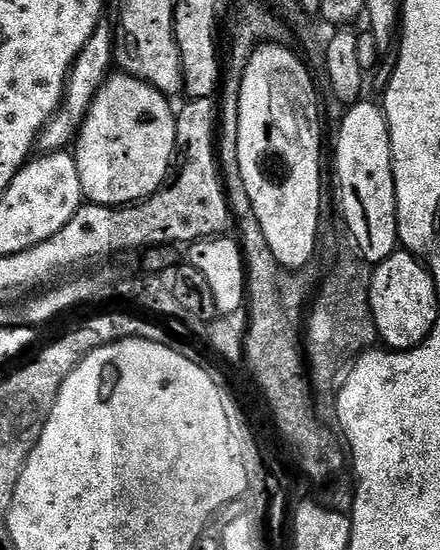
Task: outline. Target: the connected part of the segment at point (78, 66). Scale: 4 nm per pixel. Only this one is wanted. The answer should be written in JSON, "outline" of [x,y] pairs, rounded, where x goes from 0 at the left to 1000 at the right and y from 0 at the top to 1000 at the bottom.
{"outline":[[[232,42],[220,47],[207,71],[198,71],[198,85],[189,85],[189,93],[180,93],[157,131],[157,142],[148,147],[148,178],[139,182],[139,191],[125,202],[125,209],[102,225],[98,238],[84,249],[84,271],[95,280],[155,273],[173,258],[175,244],[184,240],[189,224],[202,207],[207,187],[216,180],[225,158],[234,158],[239,145],[250,140],[259,118],[261,53],[255,44]]]}

